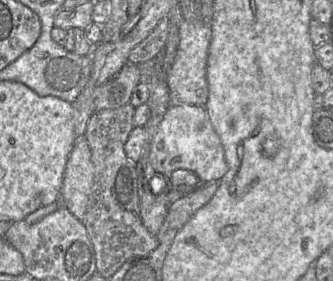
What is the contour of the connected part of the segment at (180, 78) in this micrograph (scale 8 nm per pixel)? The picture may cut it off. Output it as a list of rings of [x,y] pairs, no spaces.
[[[182,17],[182,22],[179,30],[179,46],[176,58],[171,67],[166,72],[166,81],[171,95],[172,104],[189,104],[196,106],[205,106],[208,100],[208,83],[207,83],[207,58],[211,42],[211,25],[210,24],[192,24],[185,21]]]

